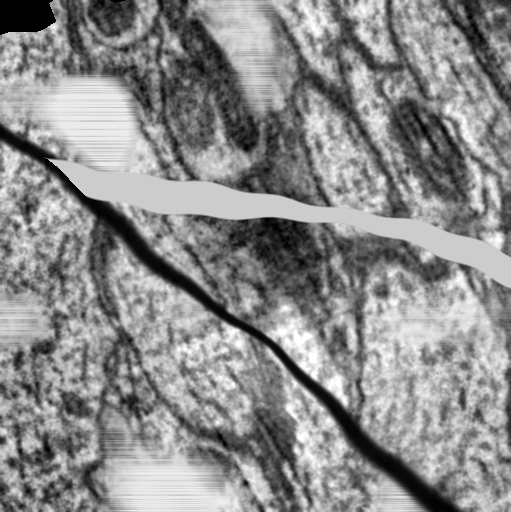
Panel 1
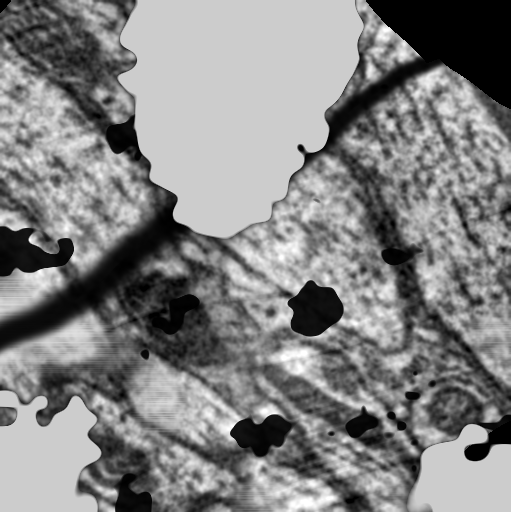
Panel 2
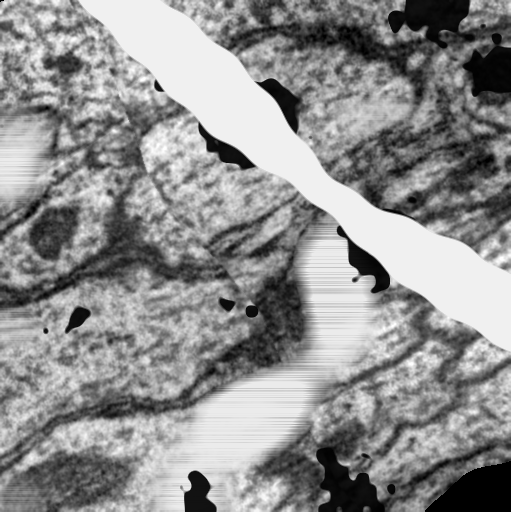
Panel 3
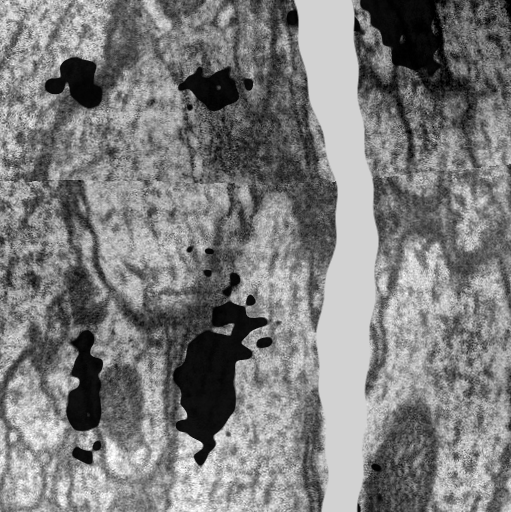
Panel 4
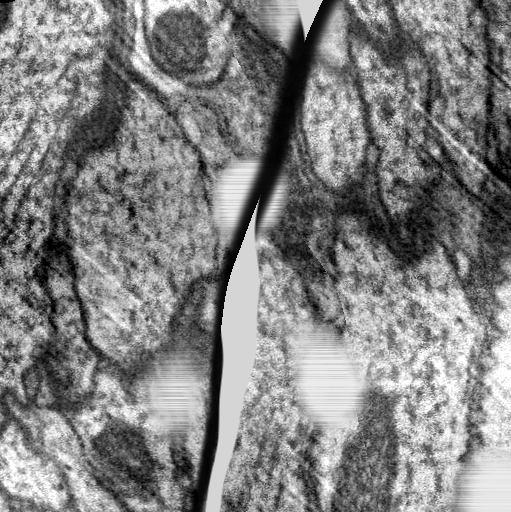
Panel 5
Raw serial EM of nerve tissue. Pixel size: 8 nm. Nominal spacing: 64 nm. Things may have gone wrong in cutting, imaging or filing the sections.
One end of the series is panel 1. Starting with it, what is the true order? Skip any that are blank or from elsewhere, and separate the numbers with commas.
1, 2, 3, 4, 5

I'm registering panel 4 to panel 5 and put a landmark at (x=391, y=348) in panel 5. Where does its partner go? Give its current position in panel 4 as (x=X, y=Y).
(x=436, y=341)

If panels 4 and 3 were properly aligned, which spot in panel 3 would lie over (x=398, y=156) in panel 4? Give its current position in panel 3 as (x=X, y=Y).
(x=380, y=357)

